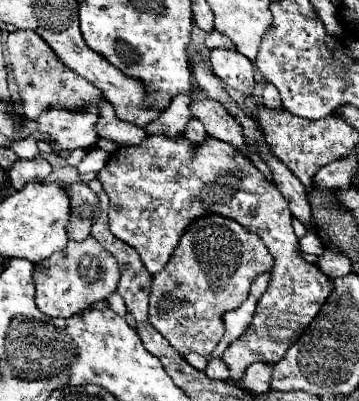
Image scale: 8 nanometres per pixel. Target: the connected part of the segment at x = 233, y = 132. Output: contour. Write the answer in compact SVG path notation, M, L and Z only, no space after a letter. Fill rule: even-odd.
M196 99L190 105L192 117L200 119L208 131L208 135L230 143L236 149L242 149L246 145L244 133L240 123L228 113L228 109L222 103L216 103L212 99Z

